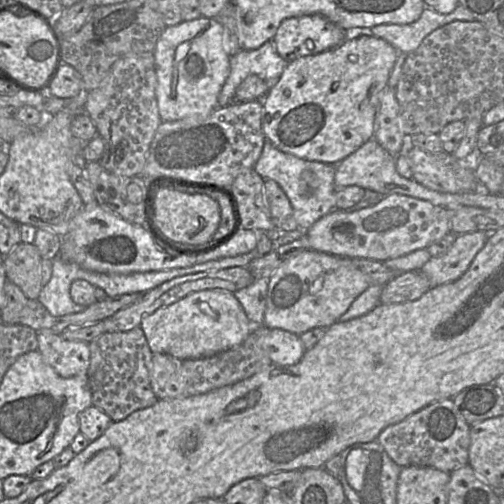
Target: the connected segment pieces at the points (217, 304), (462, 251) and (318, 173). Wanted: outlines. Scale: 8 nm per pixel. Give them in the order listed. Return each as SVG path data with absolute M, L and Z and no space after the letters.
M223 289L191 293L179 301L143 318L143 330L153 353L178 359L202 359L240 345L252 333L254 325L234 293Z
M486 231L457 235L445 255L432 257L420 271L428 278L432 287L458 280L483 248L489 235Z
M266 139L261 156L253 169L264 180L273 180L279 184L290 199L299 228L305 231L320 218L337 209L334 164L298 158L279 150Z

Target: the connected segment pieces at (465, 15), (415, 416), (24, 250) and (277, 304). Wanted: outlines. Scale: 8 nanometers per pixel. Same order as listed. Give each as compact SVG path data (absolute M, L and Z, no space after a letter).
M460 4L449 14L440 14L425 6L419 19L413 23L381 24L372 28L354 28L348 31L348 34L373 35L390 43L398 52L408 54L417 49L431 32L457 20L475 21L474 16Z
M452 399L434 402L383 429L376 441L400 467L431 467L452 472L469 463L471 425L464 419Z
M20 242L4 257L7 281L16 284L28 299L37 299L41 283L42 256L31 243Z
M313 249L287 256L269 277L263 325L301 335L311 329L329 328L338 322L355 299L371 285L351 259Z

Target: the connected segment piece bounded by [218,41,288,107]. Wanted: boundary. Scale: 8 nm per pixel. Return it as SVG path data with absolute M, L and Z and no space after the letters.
M268 41L255 50L241 49L230 57L230 73L219 93L218 107L234 103L237 88L249 75L259 76L272 87L287 64L277 53L273 41Z

